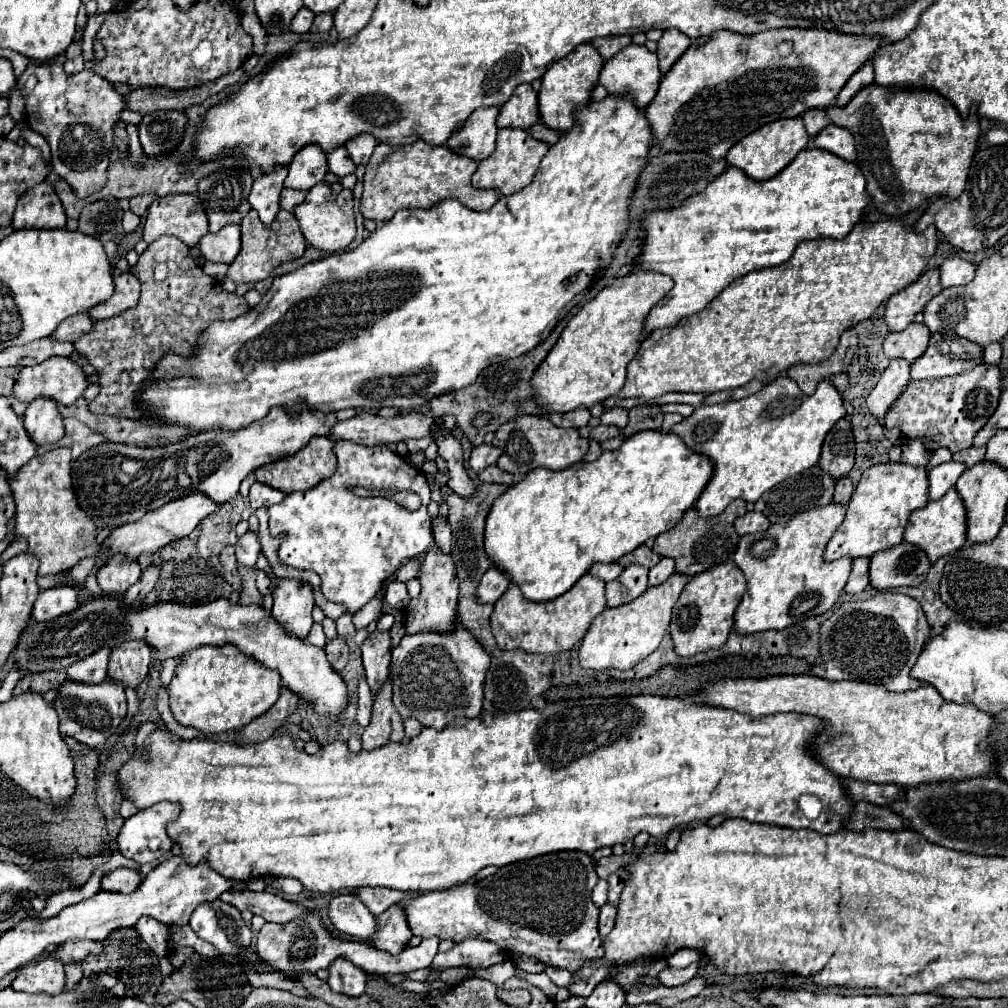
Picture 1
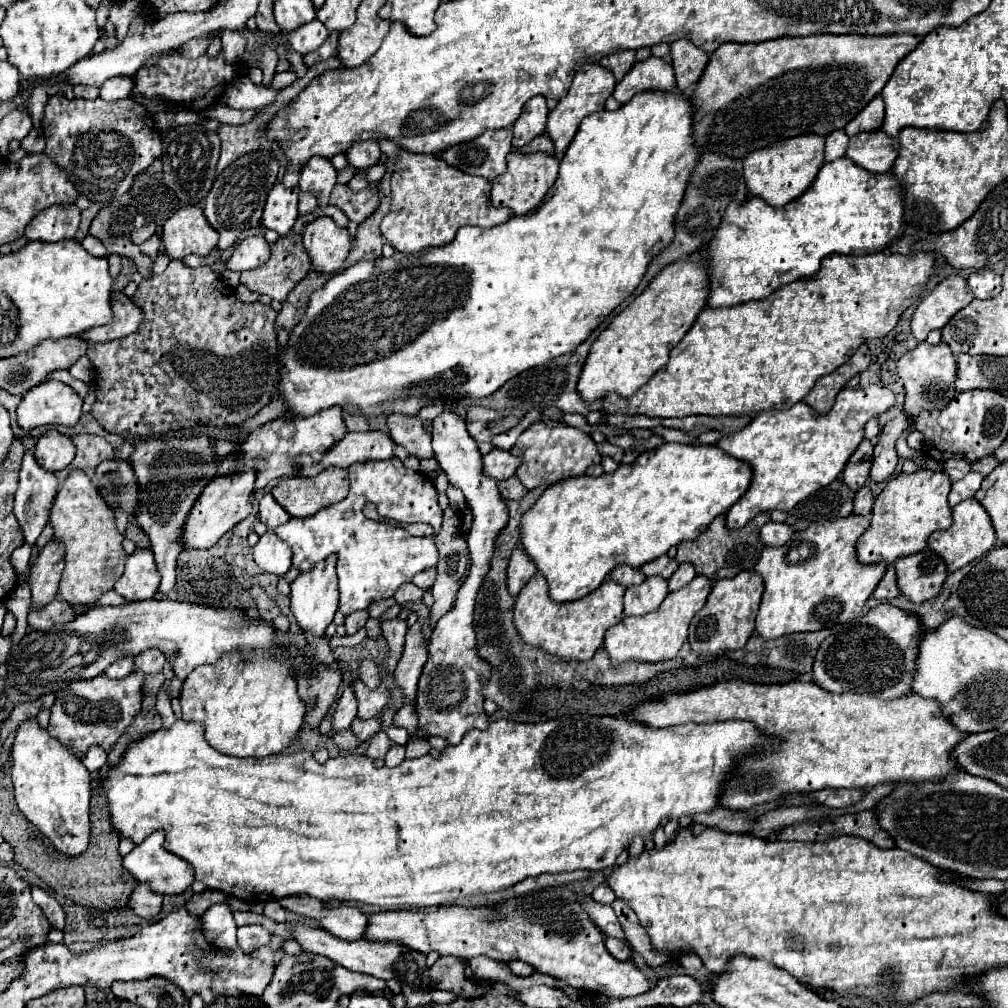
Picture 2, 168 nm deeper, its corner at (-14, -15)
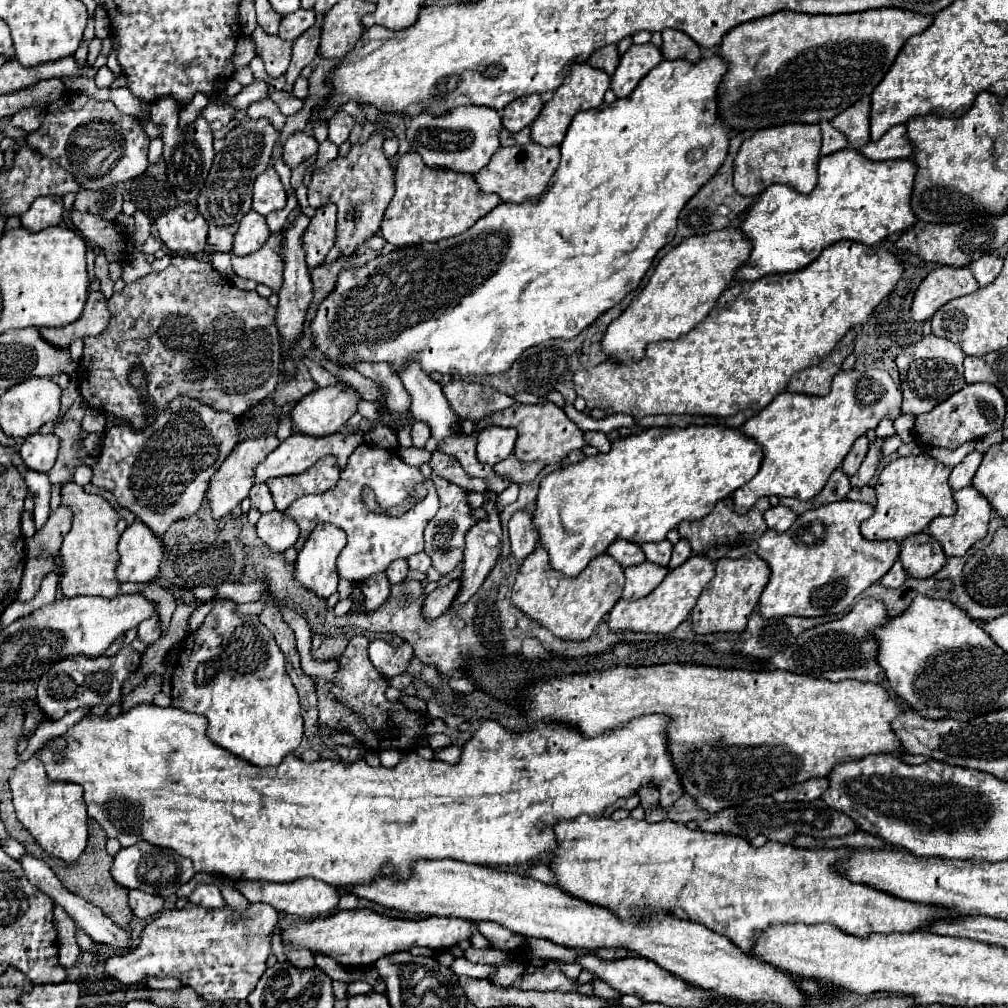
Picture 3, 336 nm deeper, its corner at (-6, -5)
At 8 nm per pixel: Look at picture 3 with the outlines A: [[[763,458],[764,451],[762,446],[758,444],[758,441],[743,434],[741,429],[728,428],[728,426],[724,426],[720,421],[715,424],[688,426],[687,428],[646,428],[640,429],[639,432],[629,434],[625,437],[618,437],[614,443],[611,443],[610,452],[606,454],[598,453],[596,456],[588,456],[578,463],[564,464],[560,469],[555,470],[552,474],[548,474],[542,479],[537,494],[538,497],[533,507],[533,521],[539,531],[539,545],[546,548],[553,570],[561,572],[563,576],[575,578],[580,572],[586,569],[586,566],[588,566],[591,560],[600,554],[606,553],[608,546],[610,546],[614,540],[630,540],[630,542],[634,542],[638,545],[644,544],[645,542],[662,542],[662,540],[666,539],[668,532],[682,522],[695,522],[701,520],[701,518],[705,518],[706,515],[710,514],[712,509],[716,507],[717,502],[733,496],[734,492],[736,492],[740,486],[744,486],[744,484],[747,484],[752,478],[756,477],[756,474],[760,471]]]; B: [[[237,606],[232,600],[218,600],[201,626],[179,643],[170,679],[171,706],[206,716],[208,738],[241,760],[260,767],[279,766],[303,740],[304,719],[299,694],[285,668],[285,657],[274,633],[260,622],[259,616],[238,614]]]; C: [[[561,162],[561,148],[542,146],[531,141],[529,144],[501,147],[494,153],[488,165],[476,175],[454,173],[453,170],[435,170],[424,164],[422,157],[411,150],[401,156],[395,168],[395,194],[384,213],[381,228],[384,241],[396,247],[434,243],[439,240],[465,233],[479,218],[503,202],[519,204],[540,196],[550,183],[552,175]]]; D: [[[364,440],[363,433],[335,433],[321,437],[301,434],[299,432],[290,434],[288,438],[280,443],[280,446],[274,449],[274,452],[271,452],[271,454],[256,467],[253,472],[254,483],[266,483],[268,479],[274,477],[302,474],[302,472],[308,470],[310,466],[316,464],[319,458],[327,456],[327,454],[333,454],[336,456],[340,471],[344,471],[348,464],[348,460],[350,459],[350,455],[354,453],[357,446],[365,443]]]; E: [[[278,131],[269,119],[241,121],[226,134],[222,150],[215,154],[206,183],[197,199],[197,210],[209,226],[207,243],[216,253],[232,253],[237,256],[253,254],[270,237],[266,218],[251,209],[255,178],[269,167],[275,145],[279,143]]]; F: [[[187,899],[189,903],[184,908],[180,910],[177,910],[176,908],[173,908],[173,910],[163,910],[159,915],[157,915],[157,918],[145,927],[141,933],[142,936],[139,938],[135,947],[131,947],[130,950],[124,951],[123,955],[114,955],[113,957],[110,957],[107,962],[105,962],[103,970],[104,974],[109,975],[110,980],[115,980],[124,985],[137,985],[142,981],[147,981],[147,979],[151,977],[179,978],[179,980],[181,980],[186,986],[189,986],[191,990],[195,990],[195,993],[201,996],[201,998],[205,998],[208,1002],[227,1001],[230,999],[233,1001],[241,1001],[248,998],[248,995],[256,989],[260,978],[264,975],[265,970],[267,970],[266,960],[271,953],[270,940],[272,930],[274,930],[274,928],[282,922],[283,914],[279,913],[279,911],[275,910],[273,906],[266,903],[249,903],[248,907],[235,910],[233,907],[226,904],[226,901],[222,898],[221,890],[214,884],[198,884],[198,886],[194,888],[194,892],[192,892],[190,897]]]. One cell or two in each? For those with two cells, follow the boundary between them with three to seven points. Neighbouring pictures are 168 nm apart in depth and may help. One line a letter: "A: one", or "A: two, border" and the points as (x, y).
A: one
B: one
C: two, border (474, 175), (473, 179), (480, 189), (487, 193), (495, 193), (503, 200)
D: one
E: two, border (250, 208), (241, 218), (235, 231), (231, 248), (232, 252)
F: two, border (189, 903), (205, 908), (227, 905)

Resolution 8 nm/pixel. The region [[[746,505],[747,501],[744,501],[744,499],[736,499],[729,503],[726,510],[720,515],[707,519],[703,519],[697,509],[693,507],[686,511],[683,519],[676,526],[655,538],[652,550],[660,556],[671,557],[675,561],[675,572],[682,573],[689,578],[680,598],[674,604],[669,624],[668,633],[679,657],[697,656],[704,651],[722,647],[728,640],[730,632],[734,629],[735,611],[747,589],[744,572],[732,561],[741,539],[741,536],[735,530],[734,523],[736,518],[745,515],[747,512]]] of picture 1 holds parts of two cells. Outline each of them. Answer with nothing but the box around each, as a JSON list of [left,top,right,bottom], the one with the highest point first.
[[652,499,747,578],[668,561,746,657]]

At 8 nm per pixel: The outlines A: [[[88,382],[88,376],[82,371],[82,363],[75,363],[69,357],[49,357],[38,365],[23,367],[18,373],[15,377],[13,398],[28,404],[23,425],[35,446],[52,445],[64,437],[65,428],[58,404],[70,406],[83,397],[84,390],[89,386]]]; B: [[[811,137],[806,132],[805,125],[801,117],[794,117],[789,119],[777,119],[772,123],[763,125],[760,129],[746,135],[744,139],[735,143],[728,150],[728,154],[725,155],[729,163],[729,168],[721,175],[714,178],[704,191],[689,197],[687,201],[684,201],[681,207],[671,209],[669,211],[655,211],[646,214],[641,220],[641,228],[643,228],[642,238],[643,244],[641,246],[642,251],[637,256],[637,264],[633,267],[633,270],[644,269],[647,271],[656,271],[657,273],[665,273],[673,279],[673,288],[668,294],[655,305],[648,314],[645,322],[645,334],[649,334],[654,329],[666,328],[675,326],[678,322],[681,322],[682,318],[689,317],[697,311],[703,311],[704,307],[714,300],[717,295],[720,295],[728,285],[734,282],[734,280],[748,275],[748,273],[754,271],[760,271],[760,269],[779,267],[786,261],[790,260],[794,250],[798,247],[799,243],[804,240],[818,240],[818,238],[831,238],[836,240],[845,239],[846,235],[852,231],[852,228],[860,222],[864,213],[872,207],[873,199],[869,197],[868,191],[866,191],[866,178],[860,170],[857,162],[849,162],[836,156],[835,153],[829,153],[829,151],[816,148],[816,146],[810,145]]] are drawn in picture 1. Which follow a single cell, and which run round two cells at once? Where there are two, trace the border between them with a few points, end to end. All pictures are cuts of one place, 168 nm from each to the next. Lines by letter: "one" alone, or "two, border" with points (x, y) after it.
A: two, border (28, 404), (39, 396), (51, 398), (57, 404)
B: two, border (810, 145), (783, 169), (765, 180), (756, 180), (737, 166), (729, 166)

